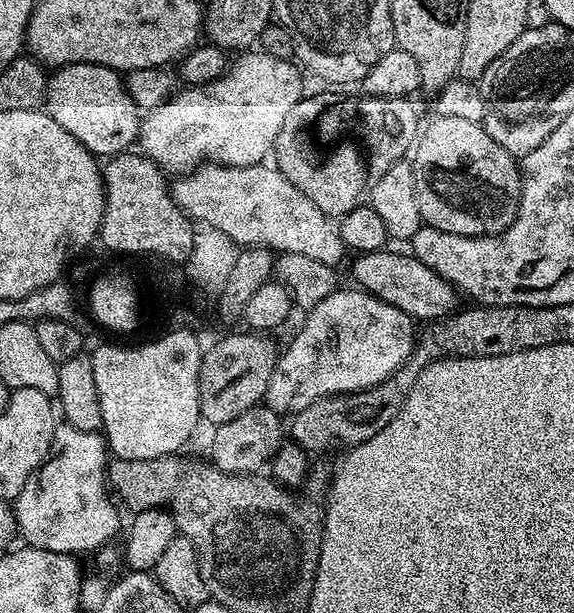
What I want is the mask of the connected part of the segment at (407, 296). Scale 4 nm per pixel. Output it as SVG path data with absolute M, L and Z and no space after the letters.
M366 252L355 257L352 264L352 276L357 285L371 296L377 296L382 302L390 302L390 306L398 306L413 321L427 322L438 320L441 316L450 316L457 311L458 293L452 284L443 280L426 262L416 256L404 252Z

